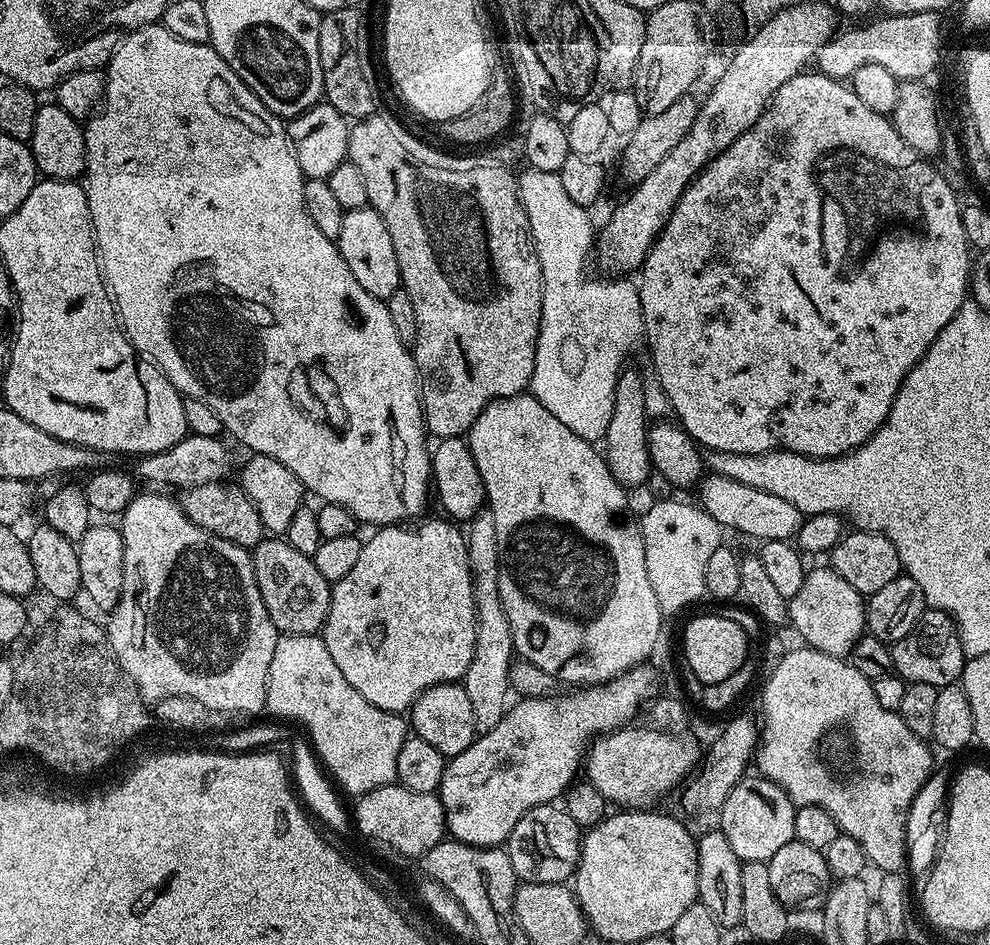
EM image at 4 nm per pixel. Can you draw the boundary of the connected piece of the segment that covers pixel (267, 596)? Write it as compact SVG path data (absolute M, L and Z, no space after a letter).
M265 538L251 549L254 578L258 582L258 590L262 594L262 602L270 614L270 622L274 622L277 633L286 636L314 636L323 629L330 602L332 601L332 584L322 574L318 574L318 566L314 566L311 556L302 554L290 546L284 538Z

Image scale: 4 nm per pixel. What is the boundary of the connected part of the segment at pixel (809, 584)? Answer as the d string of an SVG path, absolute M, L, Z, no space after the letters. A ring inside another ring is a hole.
M831 566L816 568L805 575L802 586L798 589L798 594L794 594L787 601L788 618L791 627L796 627L796 632L801 636L803 643L810 648L817 648L819 652L825 652L831 656L847 657L851 653L852 647L856 645L859 636L865 635L866 625L864 622L865 597L861 596L846 578L842 578Z

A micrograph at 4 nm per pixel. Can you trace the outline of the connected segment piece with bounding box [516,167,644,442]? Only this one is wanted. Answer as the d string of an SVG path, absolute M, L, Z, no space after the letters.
M525 167L523 169L524 173L519 173L516 189L518 190L518 194L520 195L520 201L522 202L522 206L526 210L526 218L528 219L528 225L530 226L530 234L532 235L532 245L536 248L536 253L538 254L538 266L542 270L542 318L540 319L540 333L538 334L538 342L536 343L536 353L534 354L534 374L532 375L532 382L530 385L531 395L536 397L538 402L542 402L542 406L546 410L550 410L550 414L554 414L554 418L558 418L558 422L562 422L562 426L570 426L570 430L574 430L574 434L578 434L581 436L583 440L591 440L593 442L603 441L604 435L606 434L606 426L610 426L610 414L612 413L612 403L614 402L614 398L616 397L616 380L619 379L620 373L622 371L622 365L624 359L628 356L628 351L631 350L632 347L635 346L636 343L641 343L642 337L644 336L644 315L642 314L642 310L640 309L640 290L639 287L635 283L632 284L628 280L628 278L616 278L612 280L595 280L594 277L588 276L587 268L588 268L588 255L593 255L594 252L594 232L592 236L592 220L590 217L589 209L583 208L582 206L578 206L578 202L574 202L570 199L569 195L566 194L566 190L562 187L562 178L560 177L559 172L547 172L546 170L538 170L537 168L529 168Z

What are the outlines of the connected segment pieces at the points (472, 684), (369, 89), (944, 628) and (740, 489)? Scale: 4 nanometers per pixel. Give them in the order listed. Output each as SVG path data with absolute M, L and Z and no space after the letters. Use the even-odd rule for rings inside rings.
M487 506L477 512L466 528L468 542L468 561L472 571L472 585L476 595L476 645L474 658L470 658L470 666L466 670L462 681L466 695L470 697L470 707L474 709L474 722L477 733L489 732L502 722L502 718L510 707L510 681L508 675L514 663L514 634L510 630L510 618L506 618L506 610L502 606L502 598L498 590L498 574L500 573L500 559L498 558L498 530L494 530L494 514Z
M359 7L343 8L321 15L318 54L322 62L323 99L349 121L365 120L381 107L376 72L364 65L364 16Z
M928 608L918 618L918 622L896 644L891 645L892 666L895 675L909 684L926 682L935 688L945 688L947 684L955 684L964 675L966 657L962 650L960 634L956 631L956 623L947 612L937 608Z
M715 474L705 475L698 485L699 492L699 507L708 512L710 518L714 518L714 522L720 524L721 529L737 528L742 535L749 536L750 539L756 540L755 542L766 540L791 541L798 534L798 530L804 525L806 519L804 513L798 510L798 506L778 498L778 494L766 494L766 490L754 490L754 486L746 486L742 482L734 482L734 478L726 478Z

